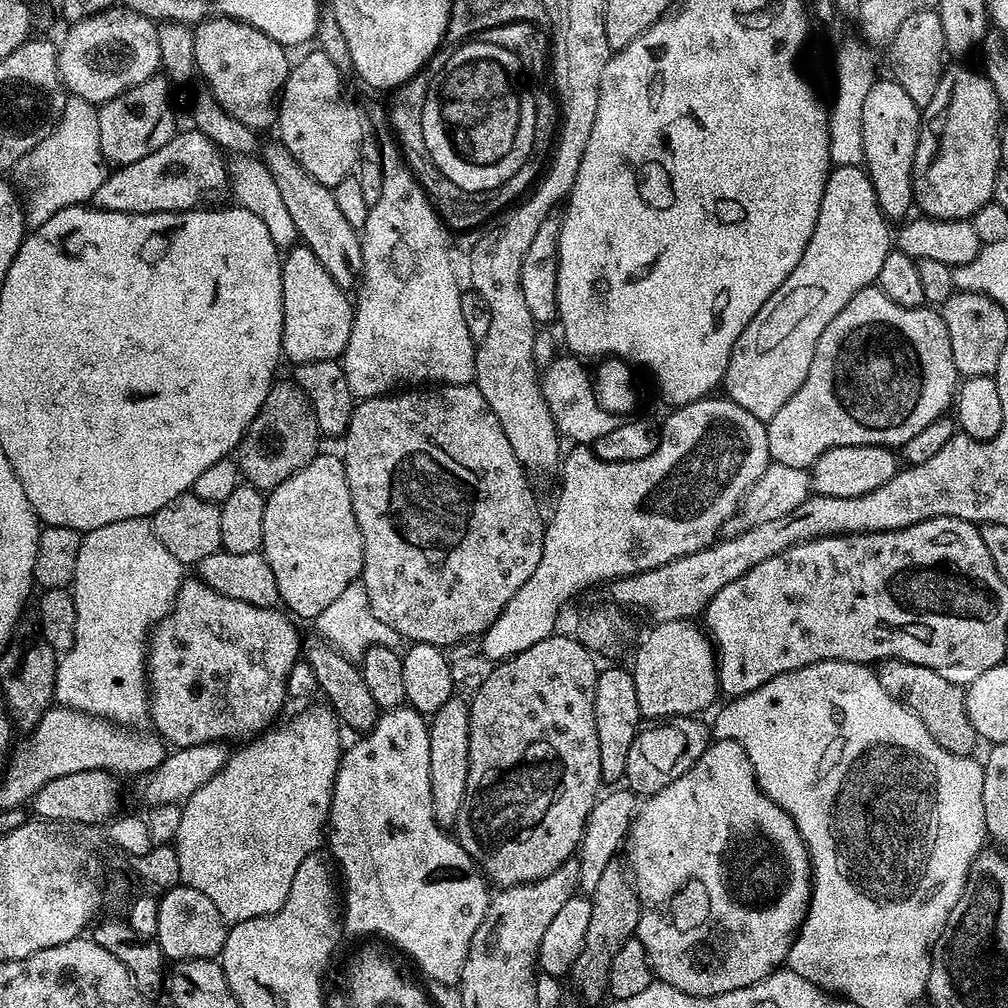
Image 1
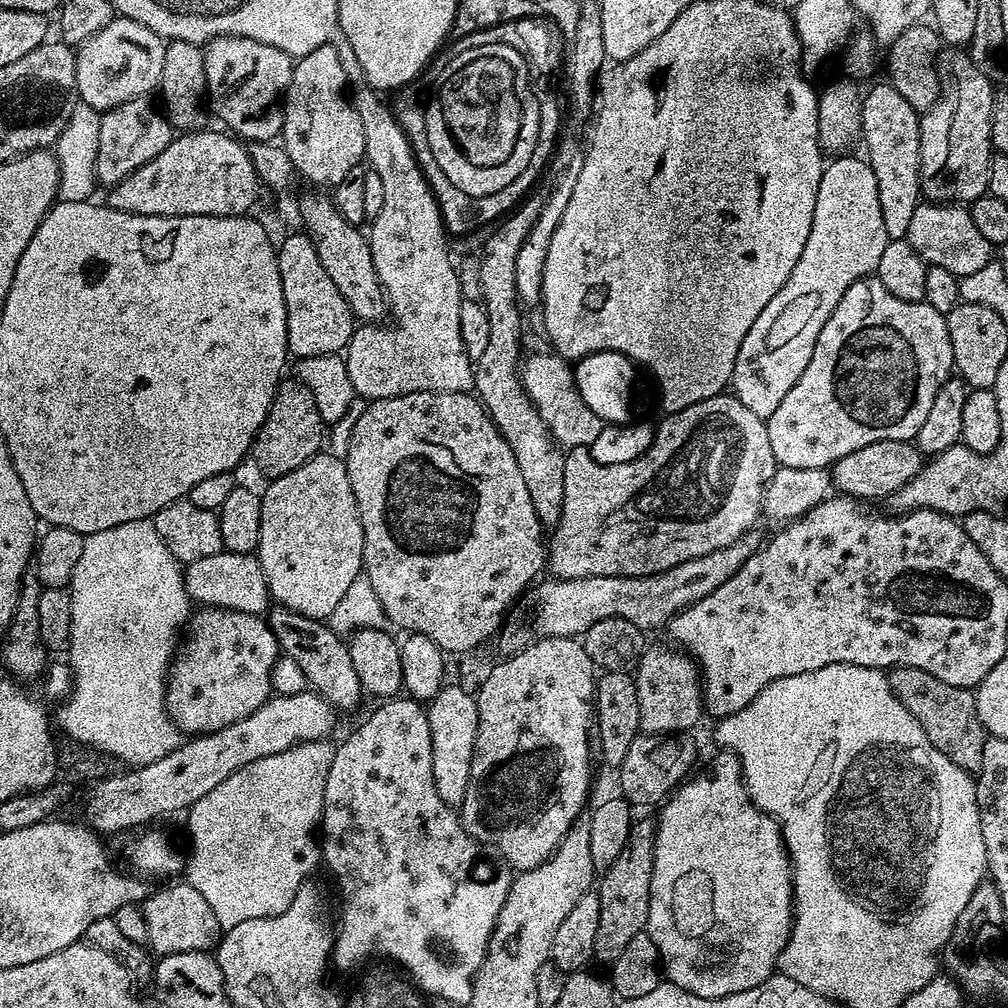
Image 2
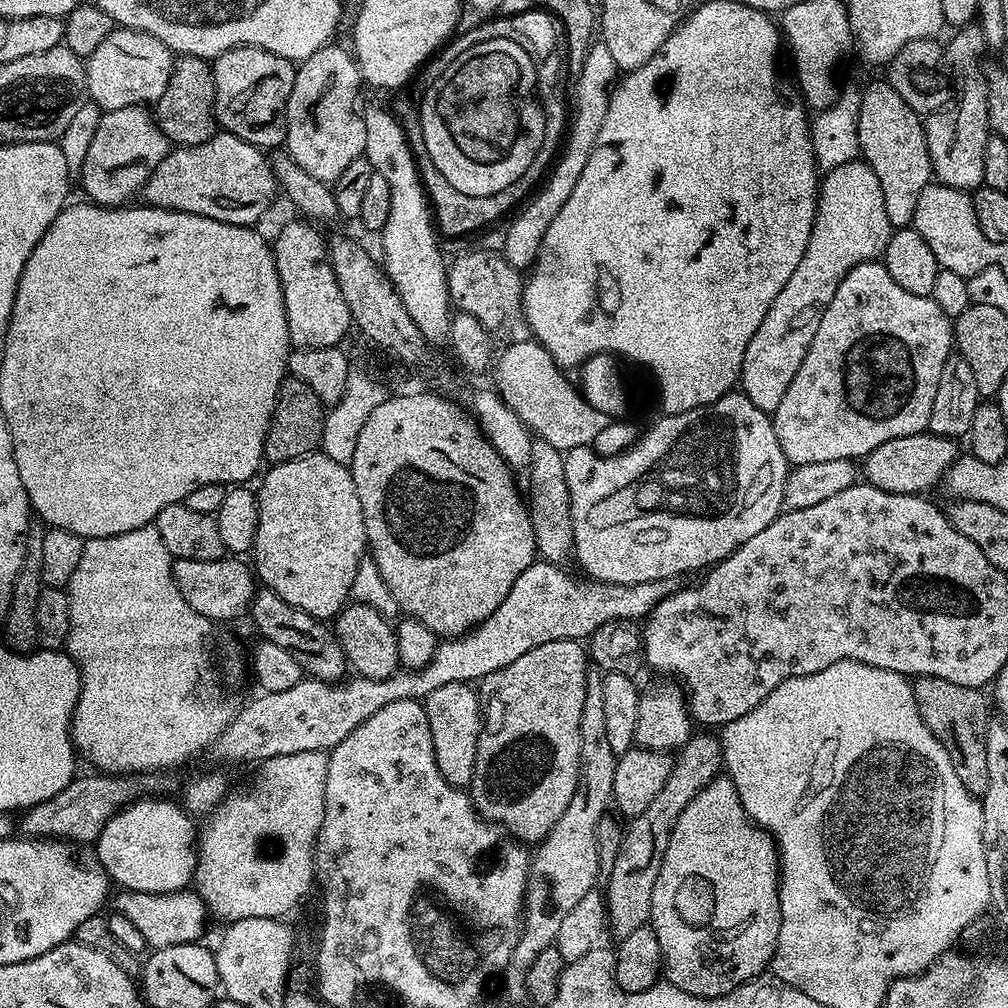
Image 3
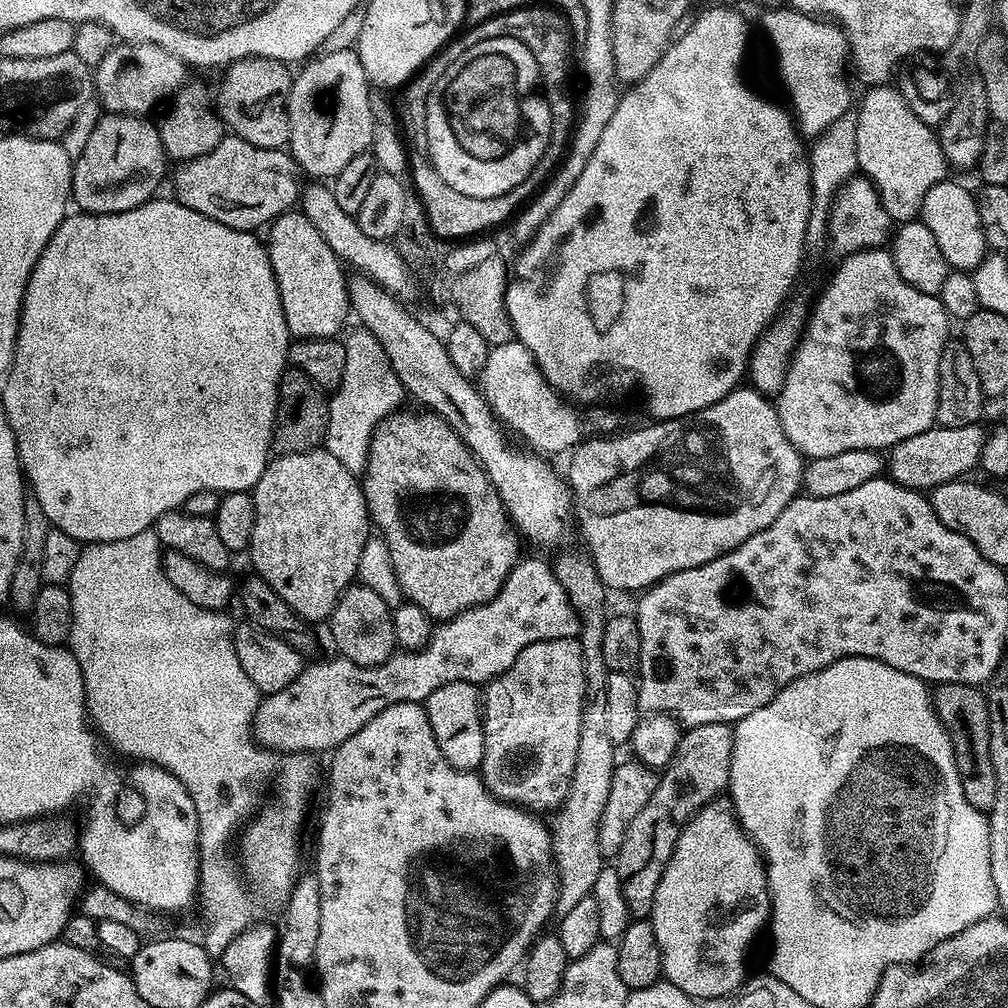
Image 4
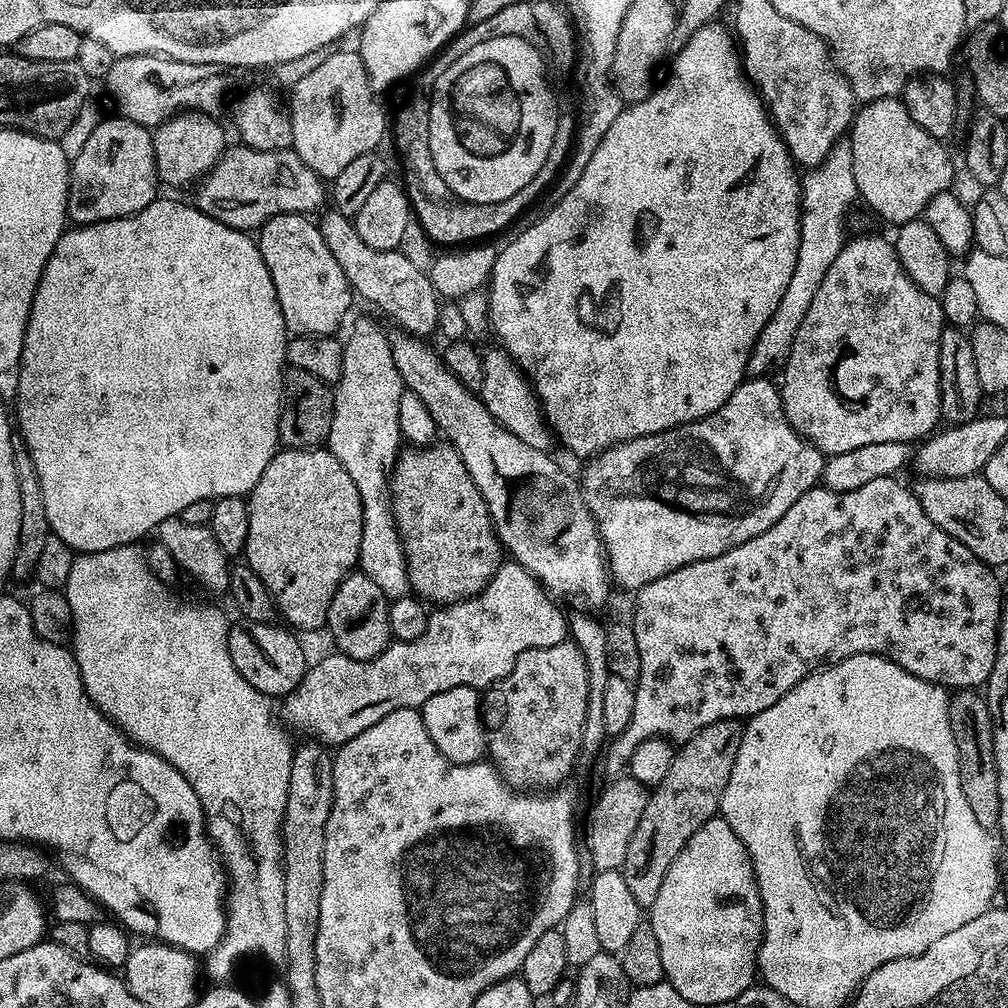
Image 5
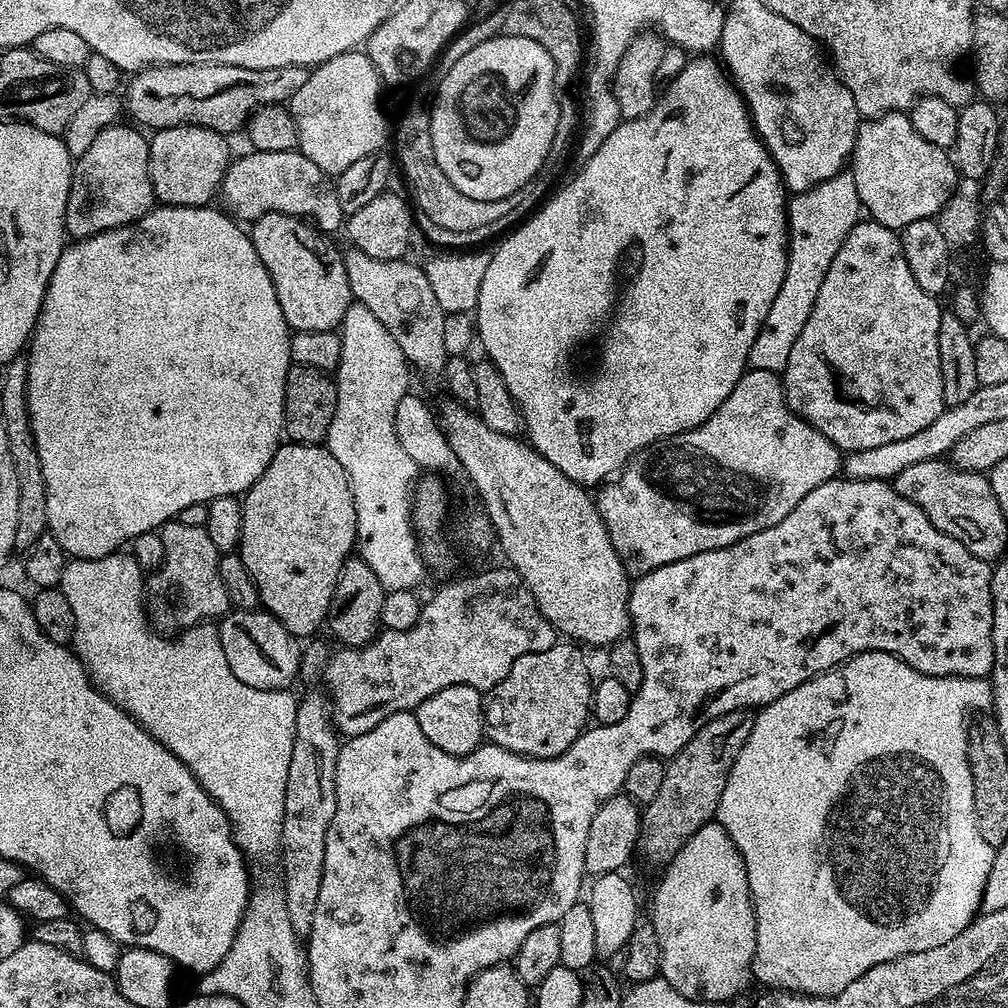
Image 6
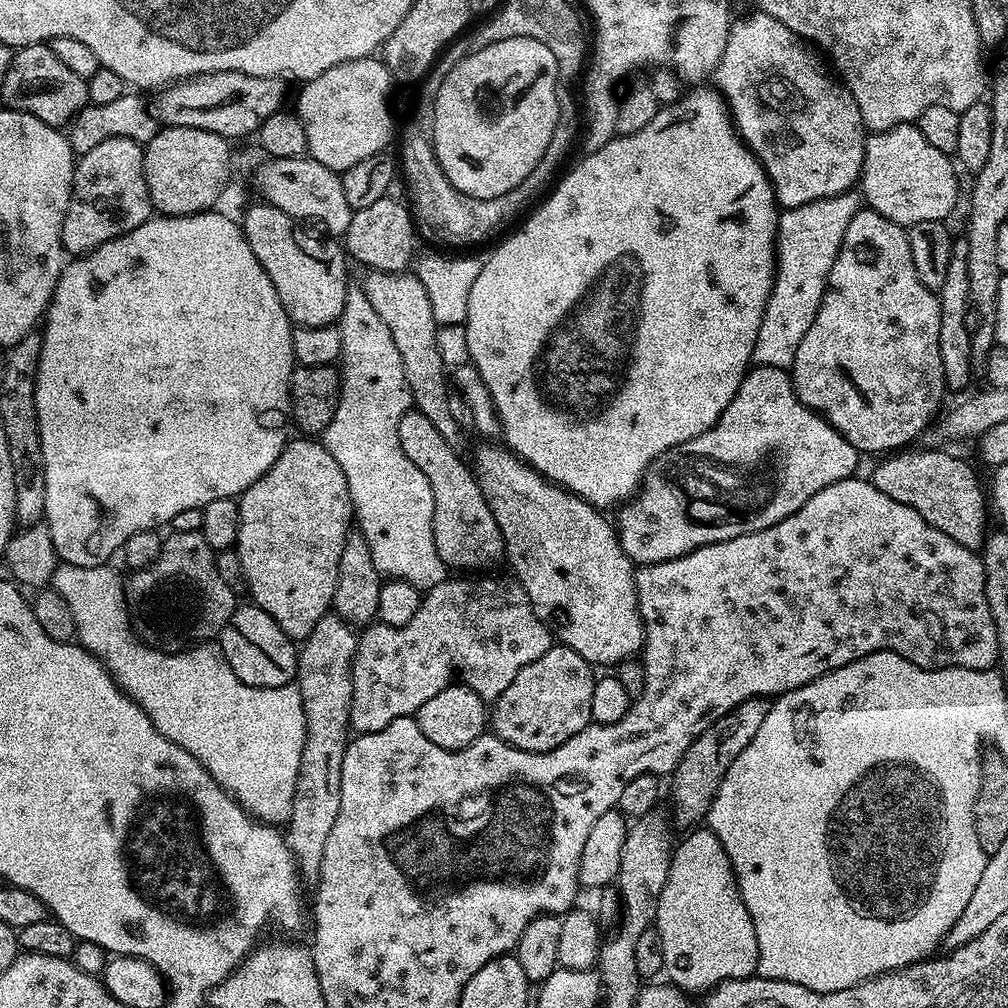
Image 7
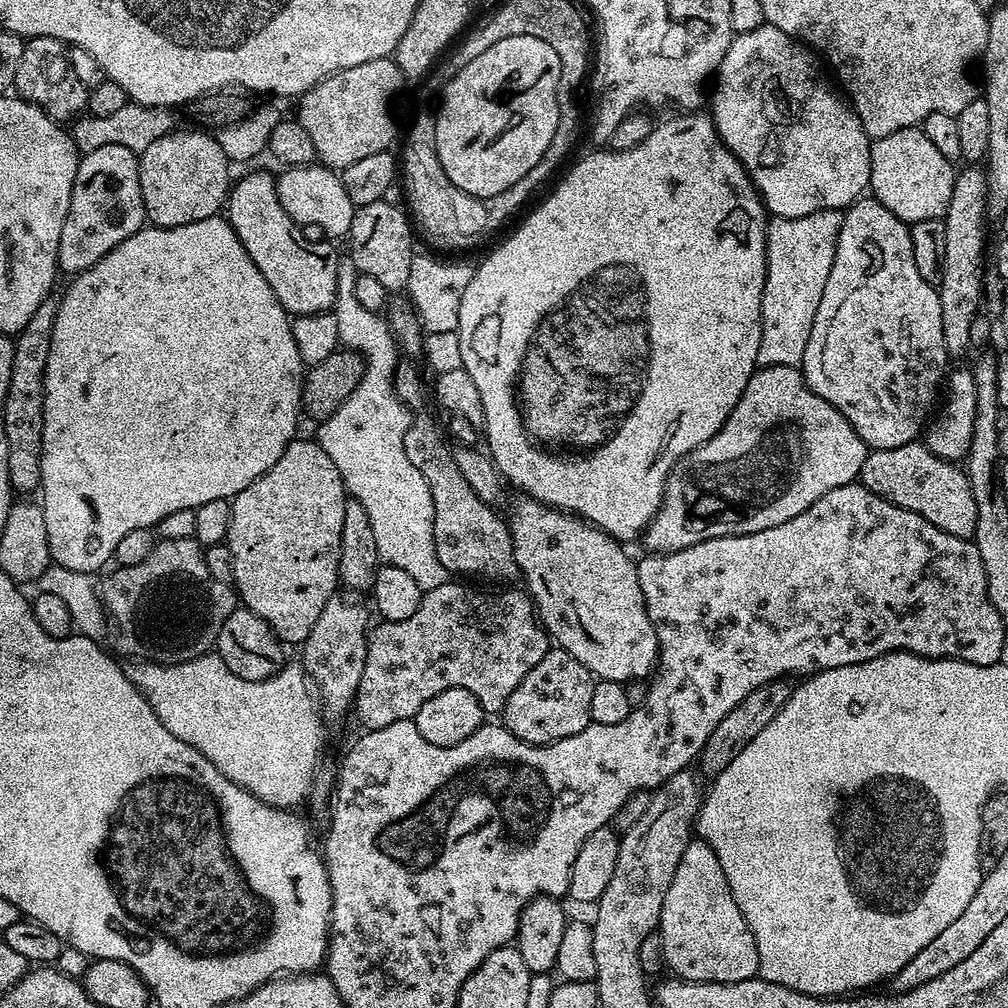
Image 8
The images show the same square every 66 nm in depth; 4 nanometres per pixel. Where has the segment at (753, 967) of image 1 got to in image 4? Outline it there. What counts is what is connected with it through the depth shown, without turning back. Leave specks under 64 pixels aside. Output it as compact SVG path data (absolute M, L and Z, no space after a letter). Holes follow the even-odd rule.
M724 798L711 800L692 815L682 830L674 846L674 854L670 854L670 862L666 862L662 882L658 882L658 890L654 894L650 919L662 954L663 979L696 1000L731 997L745 983L743 980L748 972L748 951L759 938L760 931L763 928L765 931L771 914L768 871L764 869L760 849L740 829L729 801Z

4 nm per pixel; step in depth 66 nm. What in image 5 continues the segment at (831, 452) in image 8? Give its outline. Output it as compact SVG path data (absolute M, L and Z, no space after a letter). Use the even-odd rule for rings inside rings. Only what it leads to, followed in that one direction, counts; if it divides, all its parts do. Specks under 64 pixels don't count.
M745 378L706 418L605 448L585 463L584 477L578 483L600 531L611 579L624 588L639 590L682 566L718 558L718 554L750 542L762 530L770 530L802 494L821 483L825 459L823 452L790 426L779 387L768 378Z

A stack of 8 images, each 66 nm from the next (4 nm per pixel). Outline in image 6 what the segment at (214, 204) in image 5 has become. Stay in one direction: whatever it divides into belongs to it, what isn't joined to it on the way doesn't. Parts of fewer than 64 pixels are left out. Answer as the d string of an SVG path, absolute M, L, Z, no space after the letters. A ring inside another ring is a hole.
M248 150L245 156L240 156L237 160L235 157L229 163L228 173L224 176L223 196L223 207L240 222L255 222L271 212L281 212L287 216L307 218L318 225L321 233L333 234L339 228L341 231L346 220L342 206L338 206L335 179L327 172L318 170L318 166L314 166L314 162L310 162L310 158L306 158L299 150Z

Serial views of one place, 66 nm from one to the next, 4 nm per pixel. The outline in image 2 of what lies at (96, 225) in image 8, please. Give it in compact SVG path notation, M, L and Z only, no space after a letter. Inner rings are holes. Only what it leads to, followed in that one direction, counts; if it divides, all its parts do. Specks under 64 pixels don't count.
M141 98L122 102L122 106L114 106L101 115L96 155L96 178L101 185L111 186L122 182L122 178L134 174L138 166L146 166L150 158L158 158L158 154L170 146L174 139L174 129L163 111L158 110L157 105L152 105L150 101Z

